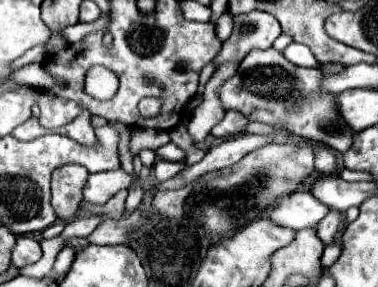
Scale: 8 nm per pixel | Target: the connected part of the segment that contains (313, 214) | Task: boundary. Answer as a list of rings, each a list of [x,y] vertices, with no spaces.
[[[299,190],[281,198],[281,204],[273,206],[267,212],[267,218],[271,218],[279,226],[303,230],[317,226],[329,212],[331,208],[323,206],[323,202],[319,202],[311,192]]]

